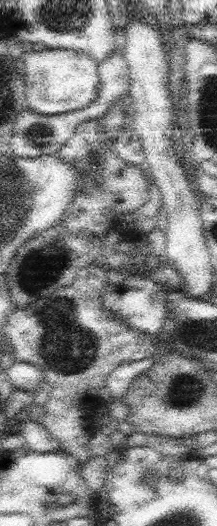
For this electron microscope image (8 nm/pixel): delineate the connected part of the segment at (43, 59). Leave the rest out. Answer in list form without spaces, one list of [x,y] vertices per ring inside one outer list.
[[[43,50],[23,52],[19,66],[23,68],[25,96],[31,112],[43,114],[69,114],[89,106],[97,98],[97,62],[81,52],[71,50]]]

